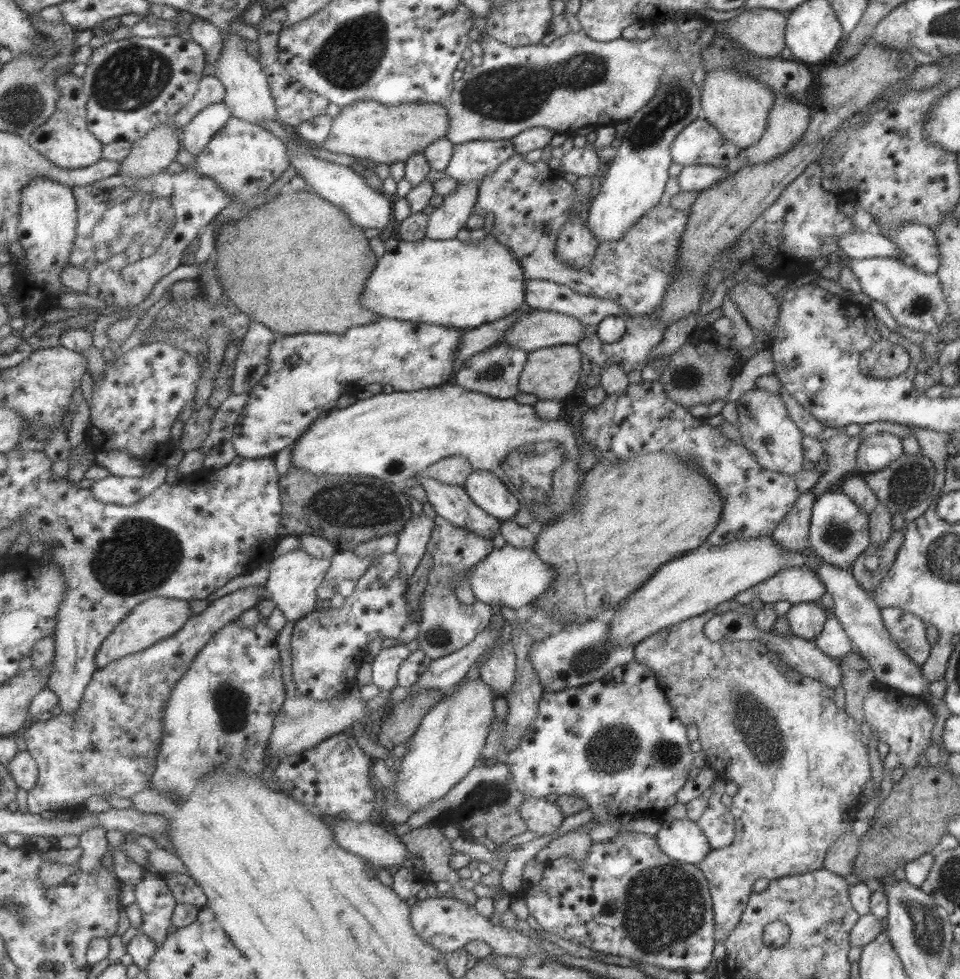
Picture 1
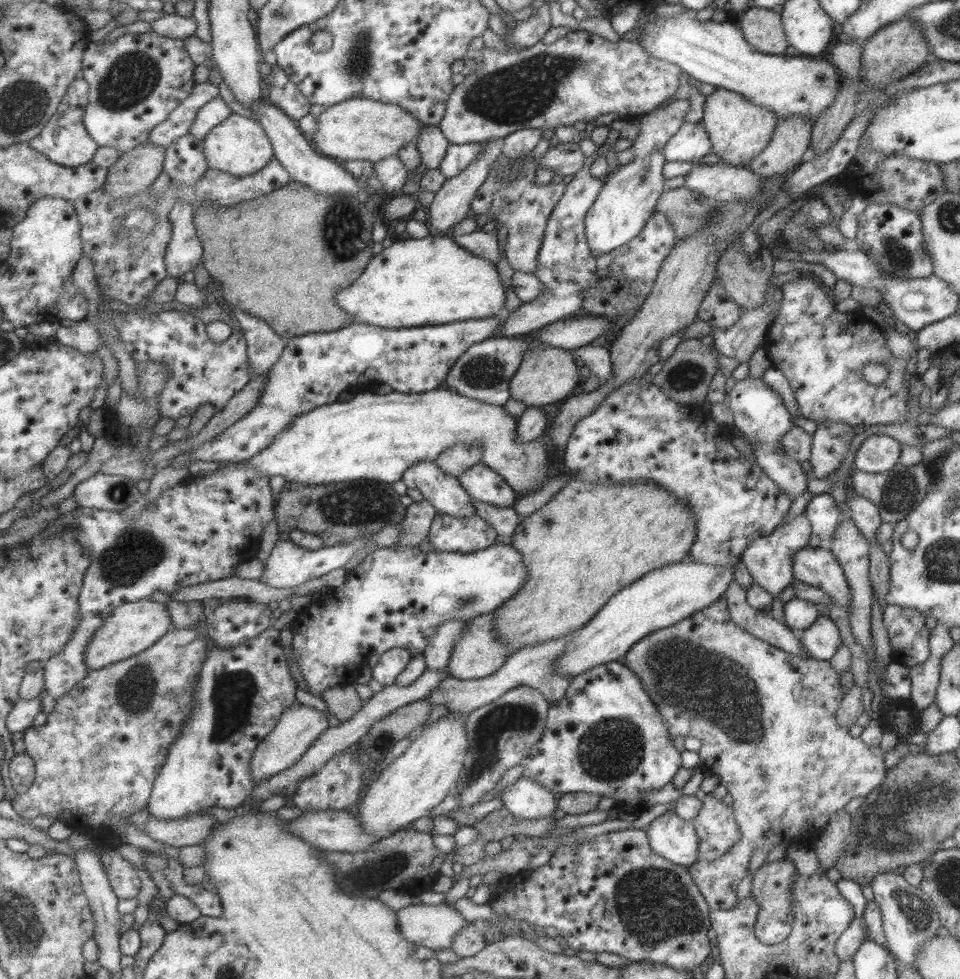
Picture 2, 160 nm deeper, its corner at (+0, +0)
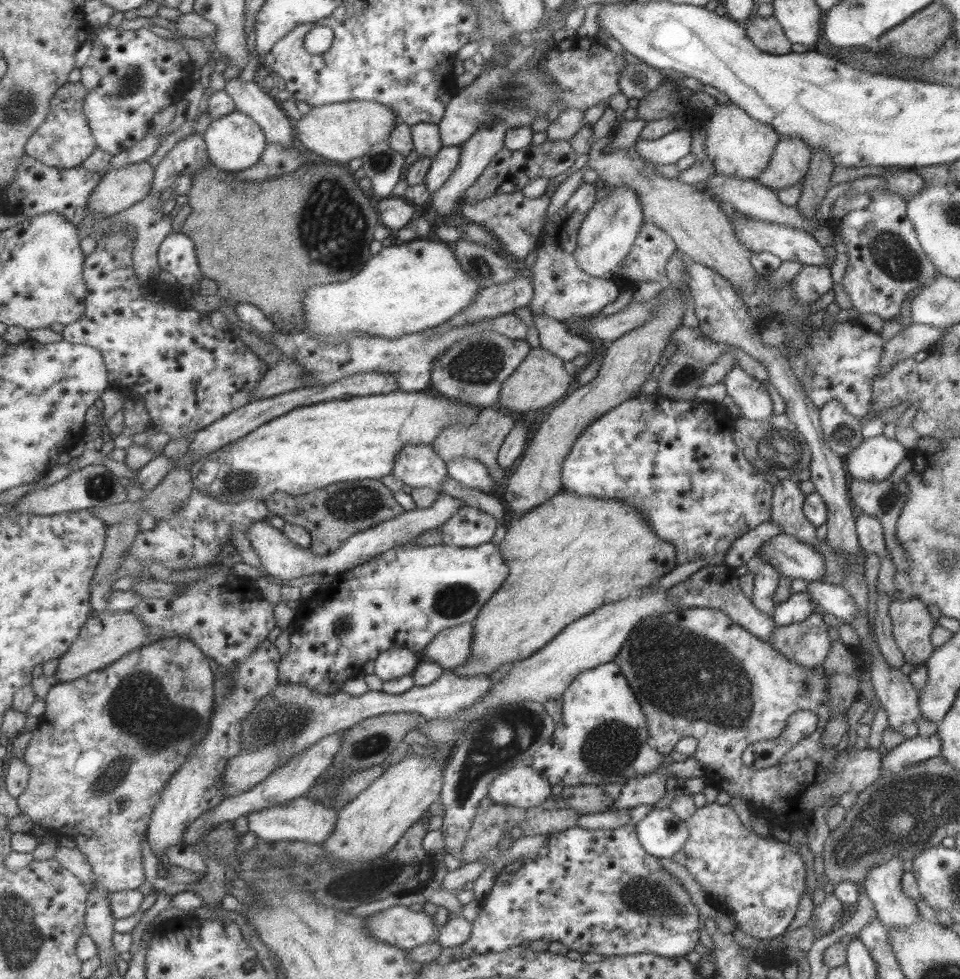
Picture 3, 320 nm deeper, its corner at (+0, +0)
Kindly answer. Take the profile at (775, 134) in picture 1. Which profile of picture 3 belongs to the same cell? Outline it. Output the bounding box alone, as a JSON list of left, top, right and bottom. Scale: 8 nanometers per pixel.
[756,136,812,191]

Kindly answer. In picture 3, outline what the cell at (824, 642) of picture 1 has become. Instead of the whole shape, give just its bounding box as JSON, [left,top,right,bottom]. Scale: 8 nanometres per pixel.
[768,613,830,668]

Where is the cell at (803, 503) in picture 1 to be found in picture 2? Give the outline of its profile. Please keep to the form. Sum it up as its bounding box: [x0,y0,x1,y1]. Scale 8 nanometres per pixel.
[740,512,811,597]

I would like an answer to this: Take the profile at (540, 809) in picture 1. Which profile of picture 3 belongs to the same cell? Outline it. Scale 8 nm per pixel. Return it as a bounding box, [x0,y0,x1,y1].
[486,762,550,809]

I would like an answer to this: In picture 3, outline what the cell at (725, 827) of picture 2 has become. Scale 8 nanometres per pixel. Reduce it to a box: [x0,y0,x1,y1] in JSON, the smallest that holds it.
[670,801,805,942]

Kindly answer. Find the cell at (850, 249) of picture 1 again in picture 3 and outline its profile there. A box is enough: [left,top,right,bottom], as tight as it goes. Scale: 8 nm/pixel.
[703,172,817,234]

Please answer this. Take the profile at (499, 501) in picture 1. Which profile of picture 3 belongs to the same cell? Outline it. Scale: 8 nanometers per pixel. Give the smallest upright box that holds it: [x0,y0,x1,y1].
[444,458,492,494]

